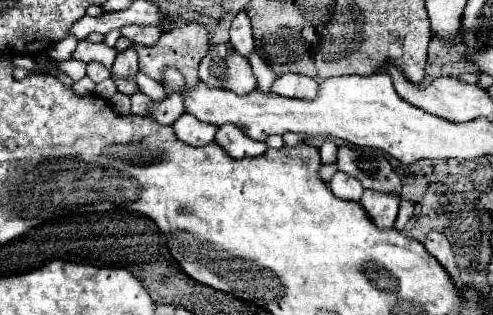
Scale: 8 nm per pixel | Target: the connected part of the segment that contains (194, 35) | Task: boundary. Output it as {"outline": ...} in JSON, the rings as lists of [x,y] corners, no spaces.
{"outline":[[[189,23],[181,29],[173,29],[169,33],[163,33],[157,41],[157,45],[153,47],[143,47],[143,45],[135,45],[131,43],[129,39],[121,37],[115,45],[117,51],[123,51],[127,49],[127,45],[133,45],[137,55],[139,55],[139,69],[149,75],[151,79],[155,81],[161,81],[163,79],[163,67],[175,67],[183,73],[183,77],[187,79],[187,85],[195,85],[195,81],[199,81],[197,77],[197,67],[199,67],[199,61],[205,57],[205,53],[209,51],[209,31],[197,23]]]}

